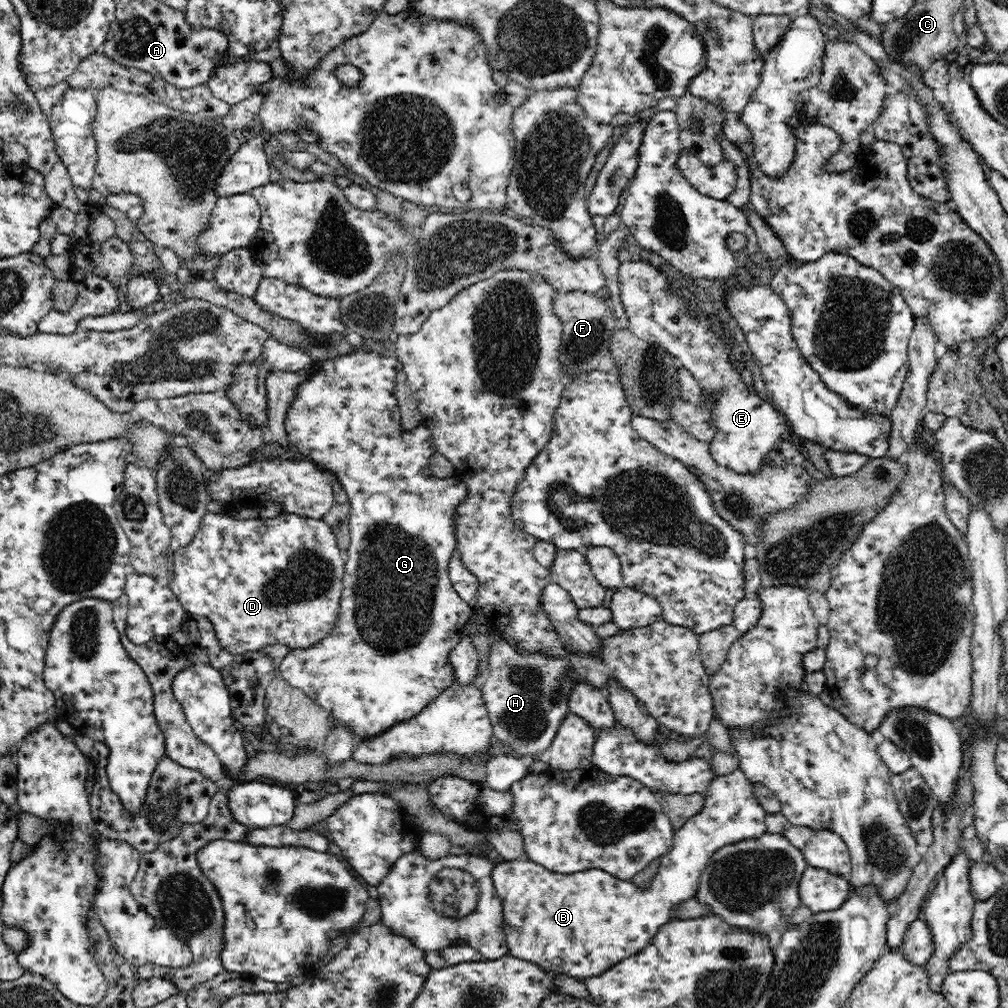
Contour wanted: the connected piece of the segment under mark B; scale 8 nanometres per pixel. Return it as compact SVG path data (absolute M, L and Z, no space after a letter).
M738 768L734 772L730 772L725 776L718 776L708 786L706 793L703 795L704 804L702 810L698 814L691 816L685 823L675 831L673 836L672 849L661 858L661 863L658 868L658 872L651 881L650 887L647 889L640 889L636 887L630 880L620 880L611 873L606 872L602 868L590 868L581 869L580 872L572 873L560 873L552 872L542 865L532 863L525 858L516 861L504 861L501 864L496 864L492 877L494 879L495 887L499 893L500 900L503 904L503 921L504 932L507 935L507 947L512 956L521 958L538 964L540 969L546 969L546 971L552 971L554 974L565 975L572 977L573 979L584 980L591 978L591 976L598 976L604 974L610 970L612 966L619 963L621 960L627 959L629 956L638 955L640 951L644 950L655 938L655 934L659 931L659 928L666 924L673 918L673 906L688 900L695 896L696 891L699 890L699 878L704 870L704 867L710 861L712 855L714 855L720 848L724 848L726 844L732 844L734 841L740 841L742 839L754 839L762 834L766 833L766 826L764 822L765 816L768 814L764 807L760 804L760 801L756 798L753 792L753 783L745 776L745 774Z

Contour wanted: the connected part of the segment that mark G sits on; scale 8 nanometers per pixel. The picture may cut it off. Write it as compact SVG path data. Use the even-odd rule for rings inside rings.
M356 350L354 354L342 355L334 360L314 361L308 370L312 370L312 378L302 382L295 390L296 398L293 400L286 413L285 429L289 444L299 449L306 455L306 460L312 460L318 467L324 465L326 469L332 469L332 473L338 475L340 483L346 488L351 501L350 522L346 528L351 536L349 547L346 550L345 573L343 576L343 594L340 599L339 617L328 637L317 641L308 648L294 648L281 661L278 670L286 682L294 688L303 690L312 700L315 700L324 710L327 710L338 727L348 729L354 736L362 740L372 740L390 731L396 724L414 718L423 711L443 690L452 686L456 680L456 669L450 661L450 652L454 650L462 636L462 628L465 627L472 607L463 600L463 597L455 591L454 584L449 576L449 562L452 553L458 546L456 537L456 522L459 516L458 508L464 499L470 496L468 485L464 484L460 477L436 478L429 469L429 458L437 451L435 440L428 427L422 425L404 430L400 424L400 409L394 395L396 375L402 370L403 364L393 355L386 357L378 355L374 351Z

